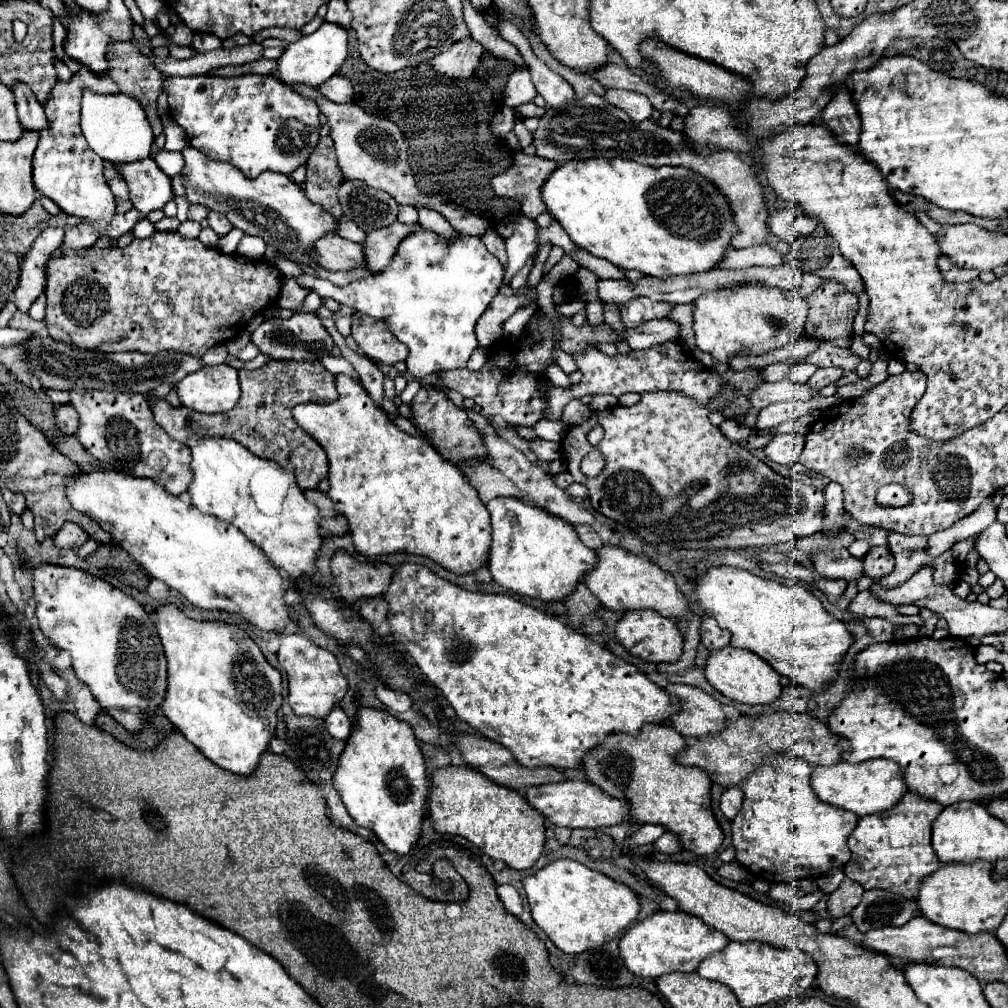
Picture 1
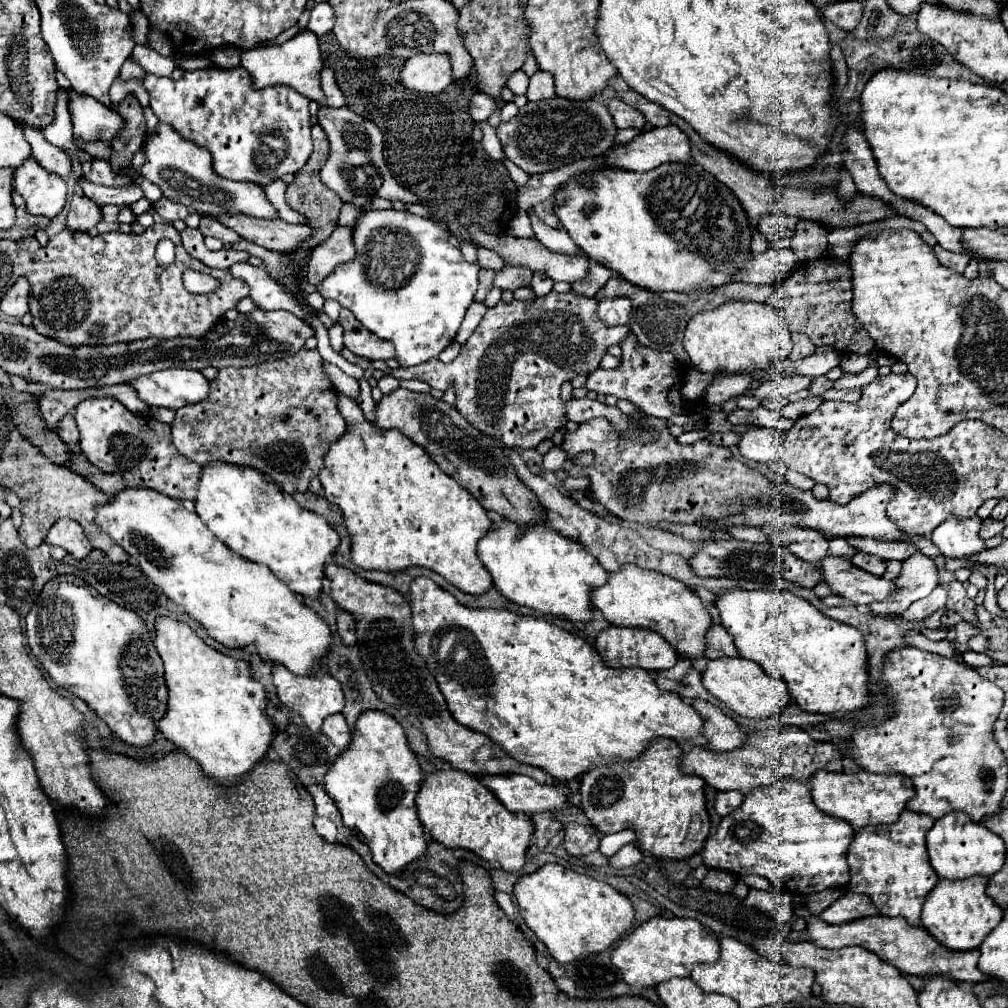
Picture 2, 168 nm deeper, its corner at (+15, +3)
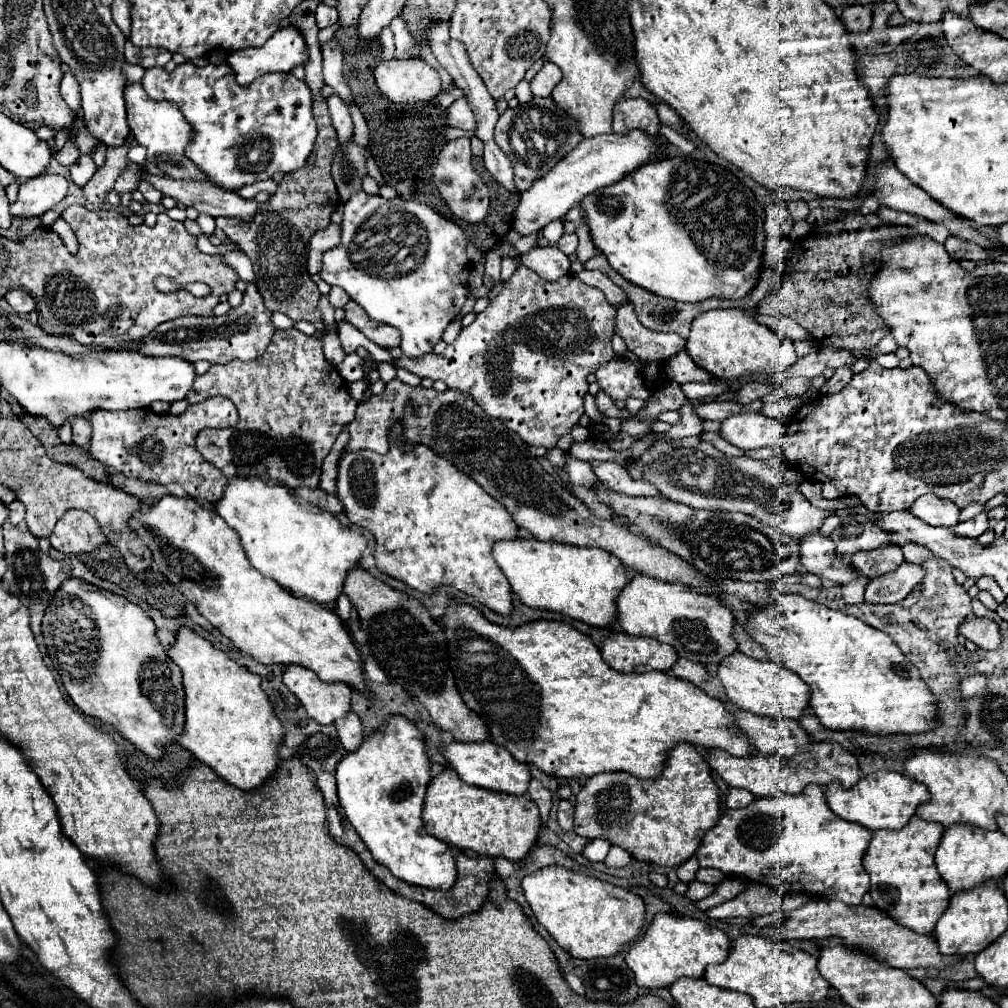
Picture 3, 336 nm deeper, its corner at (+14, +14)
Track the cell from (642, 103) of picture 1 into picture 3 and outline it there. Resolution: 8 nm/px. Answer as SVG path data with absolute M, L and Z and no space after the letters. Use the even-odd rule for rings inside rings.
M620 100L614 108L614 132L626 134L632 130L644 130L650 136L660 134L660 118L648 100Z

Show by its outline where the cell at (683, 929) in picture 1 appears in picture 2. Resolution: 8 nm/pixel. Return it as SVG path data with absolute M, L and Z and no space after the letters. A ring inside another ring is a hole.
M653 917L635 927L611 953L611 961L623 973L625 983L639 987L655 987L673 977L689 977L695 963L711 963L717 957L717 935L699 921L683 917Z

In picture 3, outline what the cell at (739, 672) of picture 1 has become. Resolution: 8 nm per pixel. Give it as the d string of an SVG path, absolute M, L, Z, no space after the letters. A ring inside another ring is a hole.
M734 654L718 668L718 678L722 680L730 702L744 712L754 712L766 718L800 718L810 702L810 686L792 670L780 662L754 660L744 654Z

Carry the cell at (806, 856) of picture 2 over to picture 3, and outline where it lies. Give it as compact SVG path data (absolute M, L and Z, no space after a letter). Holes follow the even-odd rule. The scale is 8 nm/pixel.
M808 786L796 796L786 794L782 798L756 798L742 810L724 810L718 824L706 832L696 858L700 868L716 868L728 878L766 884L782 894L808 894L810 898L860 904L862 896L870 890L870 878L862 866L862 858L870 846L870 840L870 830L832 814L820 786Z

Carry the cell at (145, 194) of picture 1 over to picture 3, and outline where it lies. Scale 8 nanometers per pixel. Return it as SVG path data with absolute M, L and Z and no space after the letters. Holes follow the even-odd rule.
M88 154L80 156L80 158L70 166L70 178L72 178L72 182L74 182L76 186L80 186L80 188L90 182L90 178L94 176L94 172L96 172L96 164L94 164L92 156L88 156Z

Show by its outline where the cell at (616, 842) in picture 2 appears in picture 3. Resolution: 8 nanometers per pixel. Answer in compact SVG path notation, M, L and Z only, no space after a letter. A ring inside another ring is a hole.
M598 838L598 840L592 840L592 842L588 842L588 844L584 846L582 856L588 858L590 862L602 862L602 860L606 858L608 850L610 850L610 842Z

